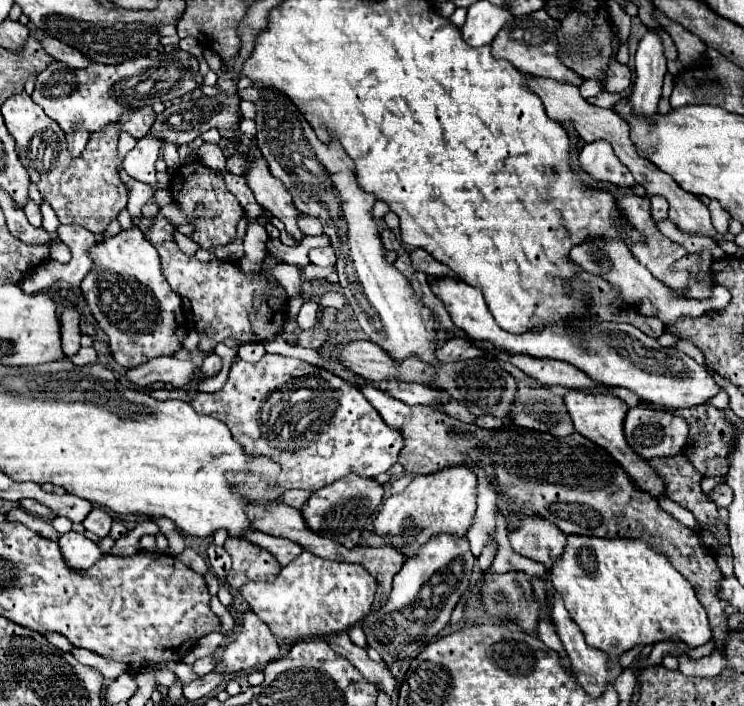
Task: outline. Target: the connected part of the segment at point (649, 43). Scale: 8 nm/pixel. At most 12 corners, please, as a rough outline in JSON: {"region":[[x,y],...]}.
{"region":[[648,29],[636,51],[630,105],[656,113],[666,71],[662,39]]}

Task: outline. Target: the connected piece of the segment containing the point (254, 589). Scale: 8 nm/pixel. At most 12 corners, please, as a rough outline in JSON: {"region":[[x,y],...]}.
{"region":[[302,551],[240,595],[274,635],[346,631],[376,579]]}

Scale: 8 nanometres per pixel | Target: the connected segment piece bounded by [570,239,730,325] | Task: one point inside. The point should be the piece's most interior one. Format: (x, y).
(611, 260)

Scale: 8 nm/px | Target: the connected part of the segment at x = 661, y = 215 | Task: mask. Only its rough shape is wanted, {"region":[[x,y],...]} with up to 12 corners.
{"region":[[650,197],[654,221],[668,219],[664,197]]}

